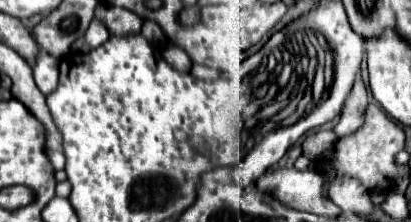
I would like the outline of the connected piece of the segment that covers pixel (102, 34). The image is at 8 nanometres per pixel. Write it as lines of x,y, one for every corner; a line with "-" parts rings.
95,19
95,21
93,21
93,27
91,27
91,49
103,45
109,37
111,37
109,29
107,29
105,25
101,25
99,19

